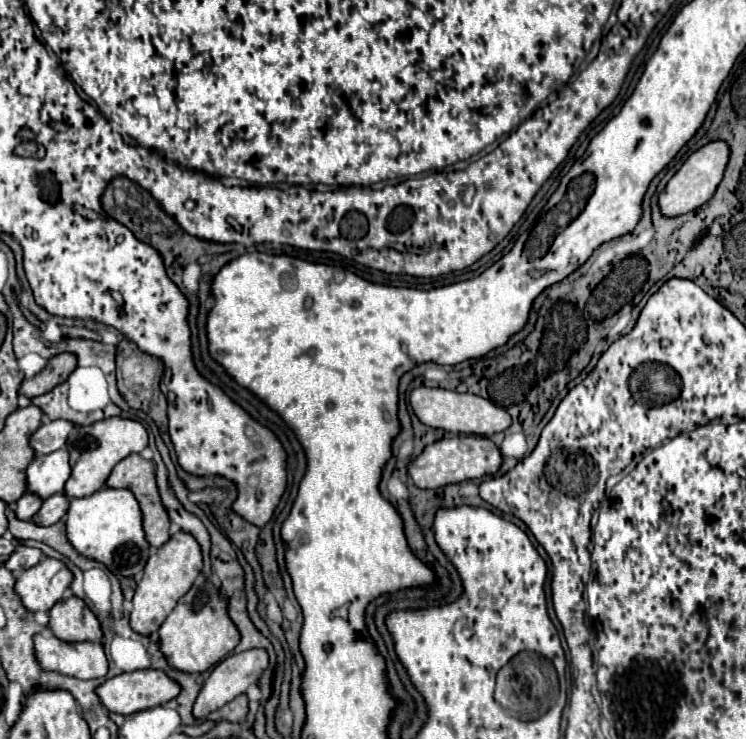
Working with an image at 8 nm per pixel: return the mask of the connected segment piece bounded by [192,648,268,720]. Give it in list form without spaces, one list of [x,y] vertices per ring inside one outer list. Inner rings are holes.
[[[246,650],[246,652],[240,652],[240,654],[232,654],[228,658],[224,658],[222,662],[218,662],[214,666],[214,670],[210,672],[210,676],[206,678],[196,702],[194,702],[194,708],[192,708],[192,714],[196,720],[202,720],[206,718],[206,714],[222,708],[226,702],[234,700],[236,696],[240,696],[248,686],[252,684],[258,684],[258,678],[260,674],[266,670],[268,666],[268,654],[264,650]]]

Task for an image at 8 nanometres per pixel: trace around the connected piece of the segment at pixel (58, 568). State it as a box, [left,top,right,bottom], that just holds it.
[16,558,70,612]

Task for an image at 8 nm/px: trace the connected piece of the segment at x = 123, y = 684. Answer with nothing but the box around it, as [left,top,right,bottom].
[94,668,180,716]

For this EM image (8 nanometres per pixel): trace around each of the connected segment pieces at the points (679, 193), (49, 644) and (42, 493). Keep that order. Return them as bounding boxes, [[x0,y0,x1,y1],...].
[[658,142,730,218],[34,628,108,680],[26,450,70,500]]

